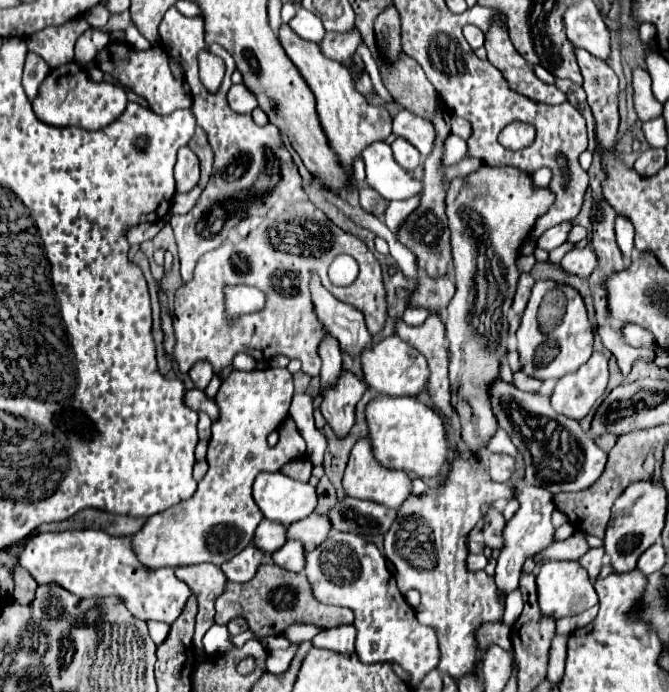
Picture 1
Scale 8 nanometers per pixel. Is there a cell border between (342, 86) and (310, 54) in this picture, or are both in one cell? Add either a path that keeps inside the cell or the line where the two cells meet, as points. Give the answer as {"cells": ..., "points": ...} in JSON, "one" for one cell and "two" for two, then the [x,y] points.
{"cells":"one","points":[[328,79]]}

